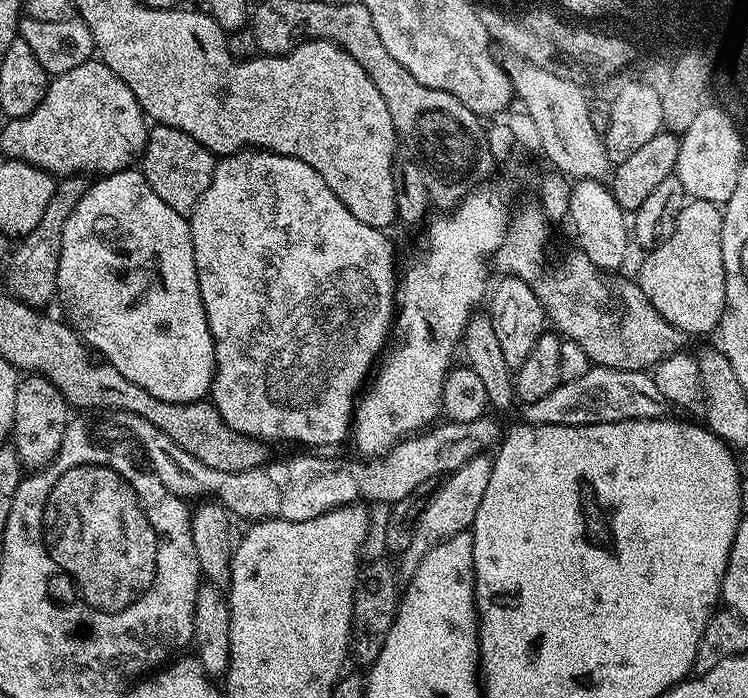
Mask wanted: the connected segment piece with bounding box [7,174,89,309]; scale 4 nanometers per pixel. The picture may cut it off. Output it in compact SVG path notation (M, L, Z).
M83 175L65 176L57 183L50 202L46 202L46 210L42 213L42 222L30 230L28 236L19 241L20 244L12 252L8 260L8 288L15 299L29 304L31 308L43 309L48 299L56 296L56 279L58 278L58 262L62 254L62 230L66 230L66 218L74 214L74 206L86 194L89 181Z

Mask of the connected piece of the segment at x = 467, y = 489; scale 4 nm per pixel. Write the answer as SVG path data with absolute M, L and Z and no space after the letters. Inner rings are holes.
M481 454L471 459L456 472L452 472L449 477L441 481L440 487L435 489L425 501L422 514L415 524L414 535L410 538L410 544L406 550L401 552L396 564L397 577L407 582L414 574L414 571L436 545L440 545L446 538L453 537L454 534L471 529L475 515L478 512L479 503L486 494L487 483L490 482L492 471L492 459L489 455Z

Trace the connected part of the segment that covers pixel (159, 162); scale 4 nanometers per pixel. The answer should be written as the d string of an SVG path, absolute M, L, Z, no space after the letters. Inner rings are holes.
M165 124L149 127L148 142L142 153L143 160L142 171L154 194L158 194L158 198L162 198L162 202L166 202L170 210L182 214L185 218L191 217L197 202L210 186L218 163L217 157L209 152L206 146L190 138L190 134L174 130L174 126Z

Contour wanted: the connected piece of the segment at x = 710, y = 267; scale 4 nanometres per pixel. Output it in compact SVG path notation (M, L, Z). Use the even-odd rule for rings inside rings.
M690 200L679 212L678 221L674 224L674 232L670 238L656 248L651 249L641 266L636 281L651 305L658 314L670 322L672 326L684 333L713 333L721 320L725 305L725 271L722 265L722 218L723 211L716 206L708 205L704 200Z

